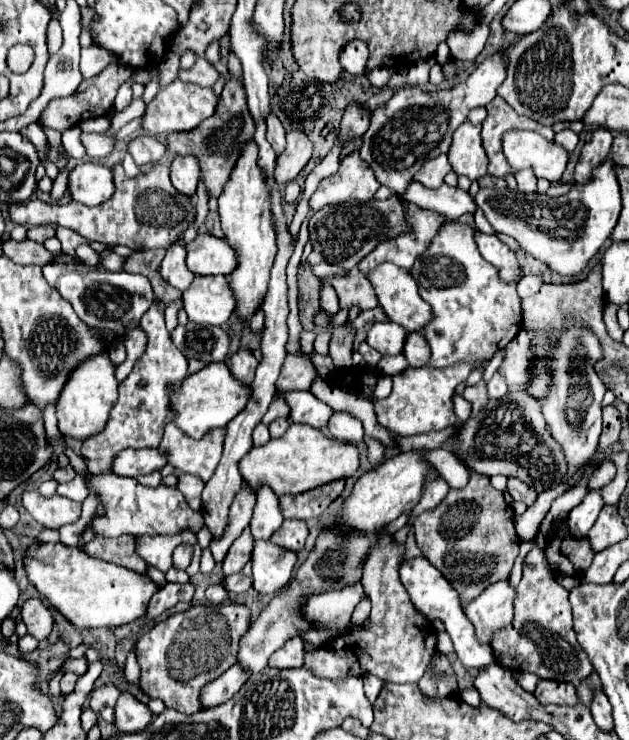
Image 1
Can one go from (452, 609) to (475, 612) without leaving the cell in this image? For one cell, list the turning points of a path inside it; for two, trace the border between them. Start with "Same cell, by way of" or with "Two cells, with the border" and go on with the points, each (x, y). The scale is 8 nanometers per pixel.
Two cells, with the border (463, 605), (464, 614), (466, 614), (466, 618), (474, 627), (474, 634), (478, 642), (483, 645), (491, 645)

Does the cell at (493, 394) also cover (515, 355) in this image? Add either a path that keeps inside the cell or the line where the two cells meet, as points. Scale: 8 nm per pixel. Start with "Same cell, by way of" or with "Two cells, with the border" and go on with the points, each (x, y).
Two cells, with the border (497, 371), (499, 372), (499, 377), (502, 377), (503, 381), (506, 381), (506, 384), (509, 387)

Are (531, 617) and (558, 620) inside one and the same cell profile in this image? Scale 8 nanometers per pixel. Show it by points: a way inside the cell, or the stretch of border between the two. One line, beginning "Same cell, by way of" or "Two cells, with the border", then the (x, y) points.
Same cell, by way of (532, 616), (547, 625)

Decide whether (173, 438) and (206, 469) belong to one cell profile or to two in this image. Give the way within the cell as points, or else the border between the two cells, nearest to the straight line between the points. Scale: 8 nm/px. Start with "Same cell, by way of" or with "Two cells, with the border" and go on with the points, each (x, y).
Same cell, by way of (192, 455)

